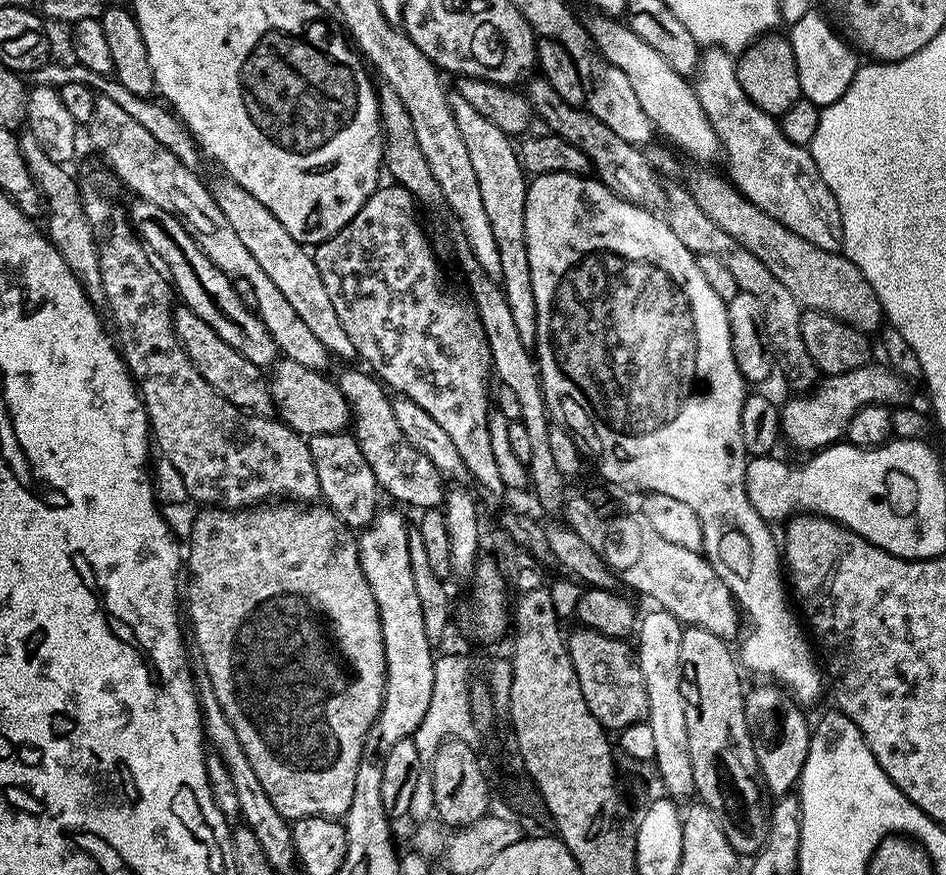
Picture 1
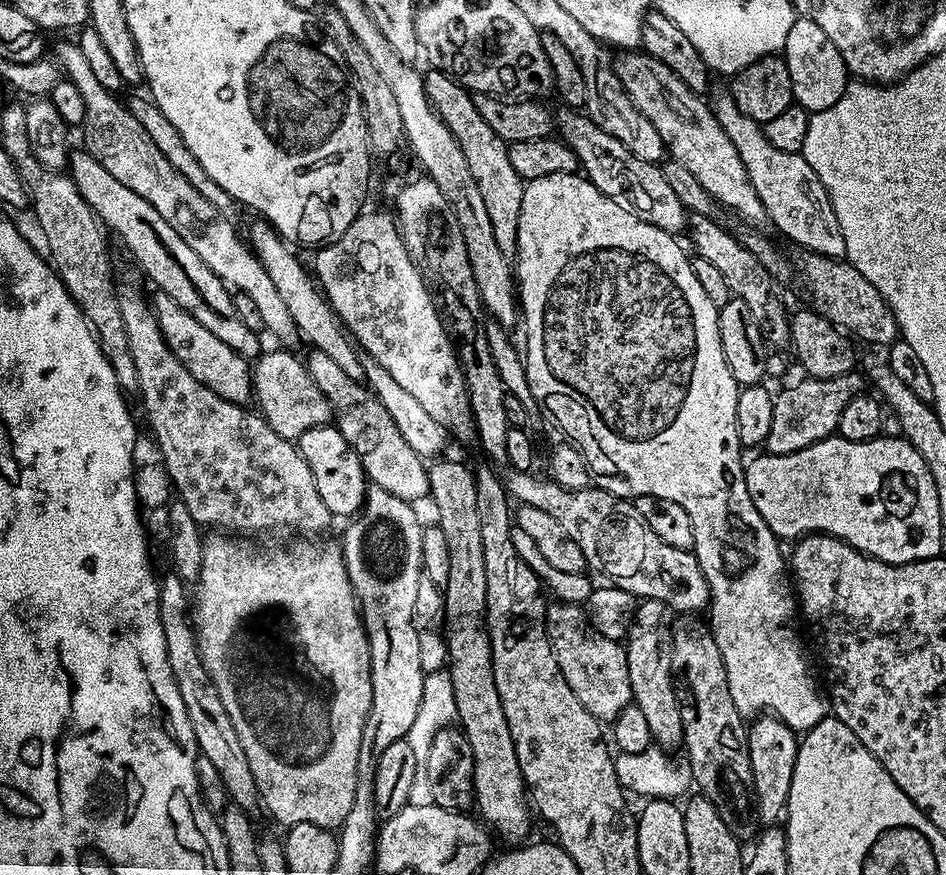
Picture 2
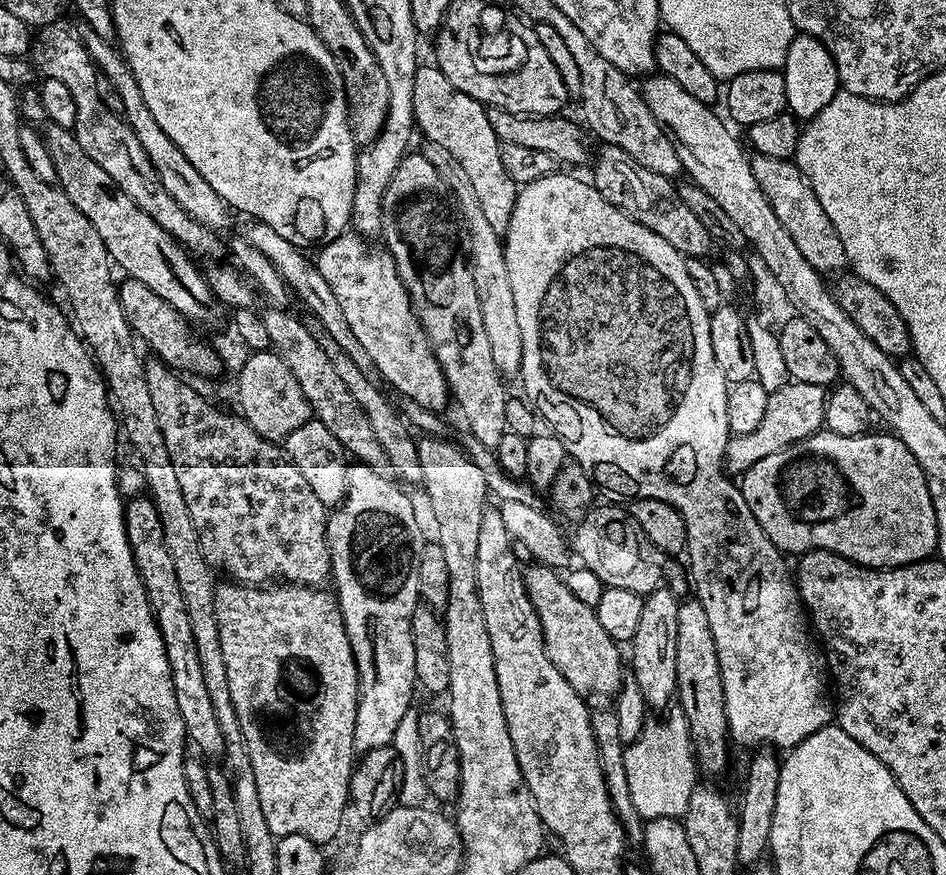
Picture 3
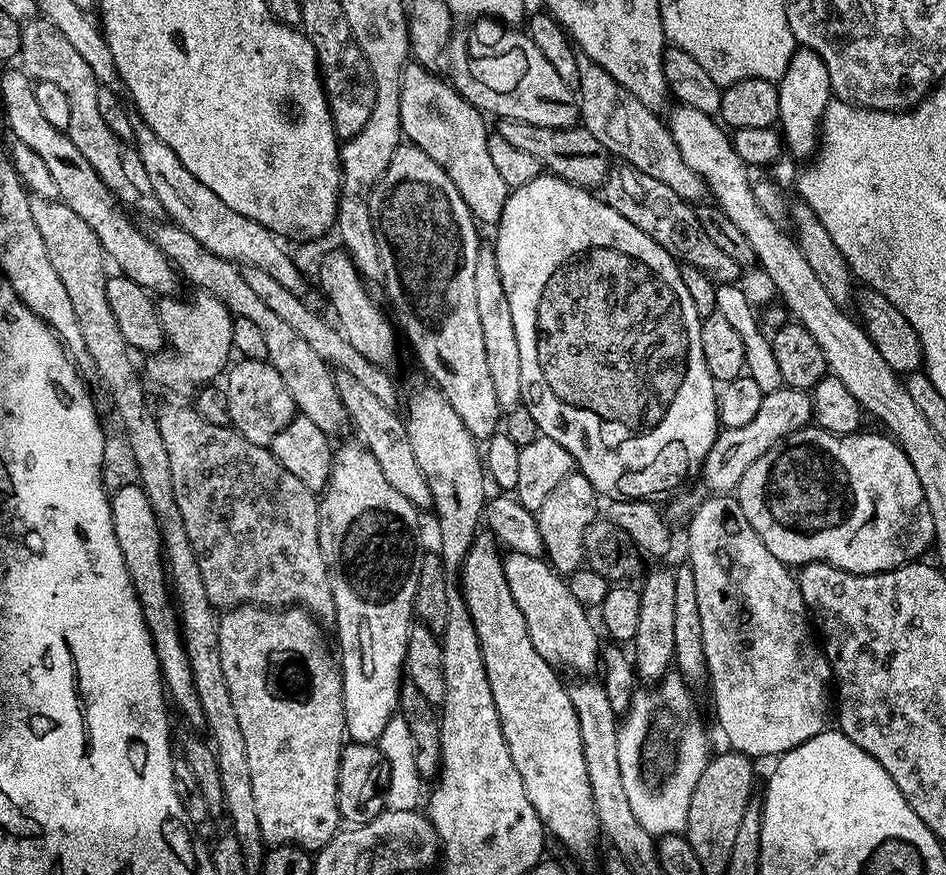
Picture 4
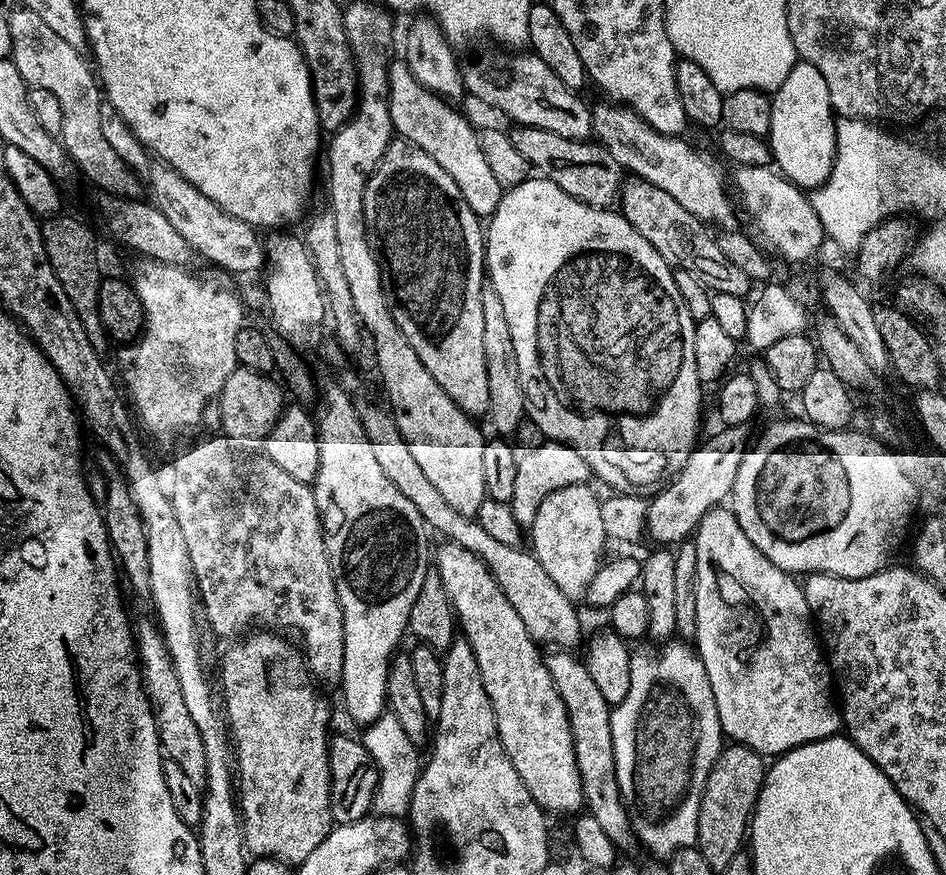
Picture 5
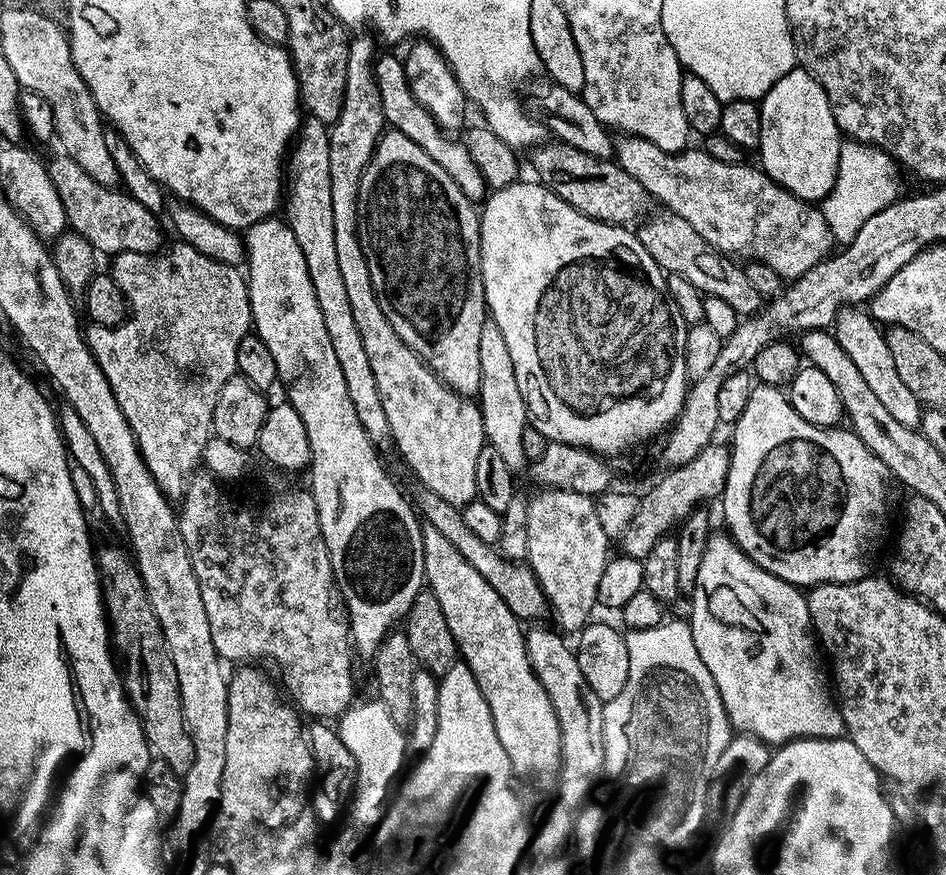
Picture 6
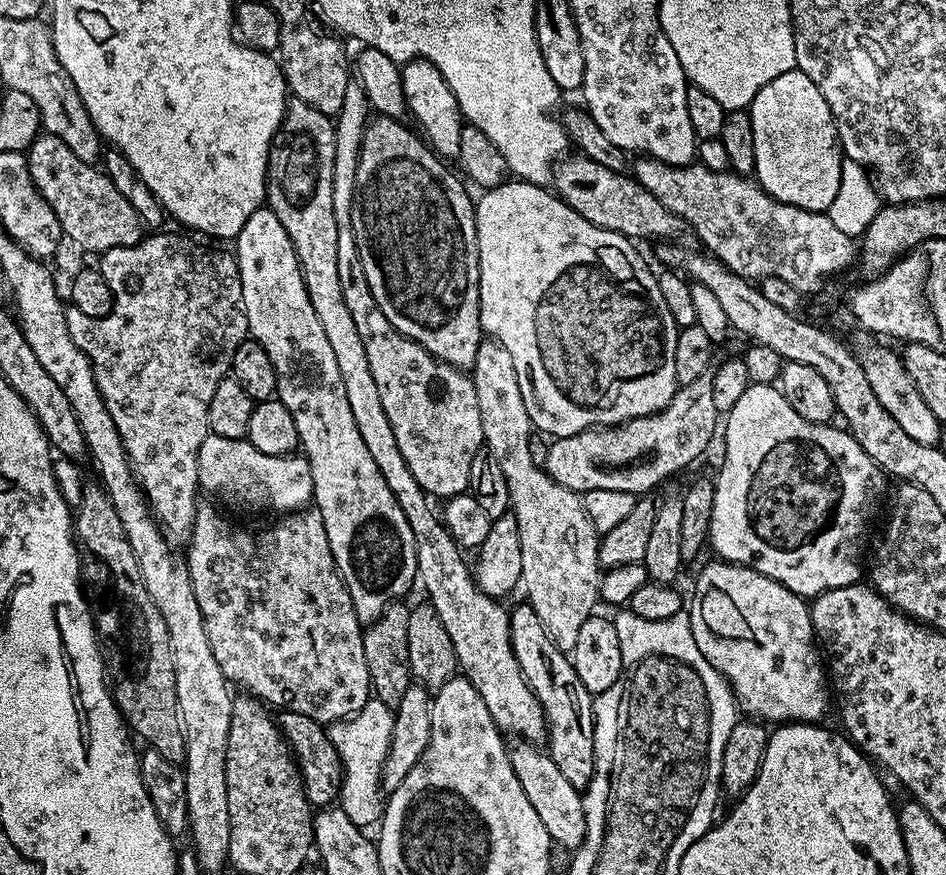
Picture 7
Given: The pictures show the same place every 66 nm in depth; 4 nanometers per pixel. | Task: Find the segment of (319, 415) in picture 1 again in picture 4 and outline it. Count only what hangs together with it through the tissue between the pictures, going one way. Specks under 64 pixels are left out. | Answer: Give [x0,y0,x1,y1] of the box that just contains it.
[224,358,298,445]

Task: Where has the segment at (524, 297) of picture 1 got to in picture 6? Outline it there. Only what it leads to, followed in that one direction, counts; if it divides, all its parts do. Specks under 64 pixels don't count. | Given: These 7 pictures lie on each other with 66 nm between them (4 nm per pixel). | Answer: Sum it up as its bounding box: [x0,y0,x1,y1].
[374,54,490,201]

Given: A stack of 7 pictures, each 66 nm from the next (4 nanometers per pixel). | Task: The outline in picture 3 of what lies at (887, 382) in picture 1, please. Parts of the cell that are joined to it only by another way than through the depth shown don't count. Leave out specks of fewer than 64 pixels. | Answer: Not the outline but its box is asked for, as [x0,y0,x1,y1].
[726,382,826,473]

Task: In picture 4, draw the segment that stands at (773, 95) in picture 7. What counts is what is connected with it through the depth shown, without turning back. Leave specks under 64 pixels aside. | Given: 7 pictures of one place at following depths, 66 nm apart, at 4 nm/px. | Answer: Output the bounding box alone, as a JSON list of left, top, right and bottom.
[778,47,833,157]

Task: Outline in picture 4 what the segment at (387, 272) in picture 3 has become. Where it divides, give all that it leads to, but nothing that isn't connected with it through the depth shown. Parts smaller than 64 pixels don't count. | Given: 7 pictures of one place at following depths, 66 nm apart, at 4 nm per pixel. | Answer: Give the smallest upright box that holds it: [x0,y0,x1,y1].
[318,249,398,367]

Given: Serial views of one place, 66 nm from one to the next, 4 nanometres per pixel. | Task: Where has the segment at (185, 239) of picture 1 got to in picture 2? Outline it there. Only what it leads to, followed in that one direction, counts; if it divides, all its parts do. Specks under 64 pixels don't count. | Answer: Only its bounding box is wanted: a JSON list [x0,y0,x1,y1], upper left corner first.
[67,150,262,358]

